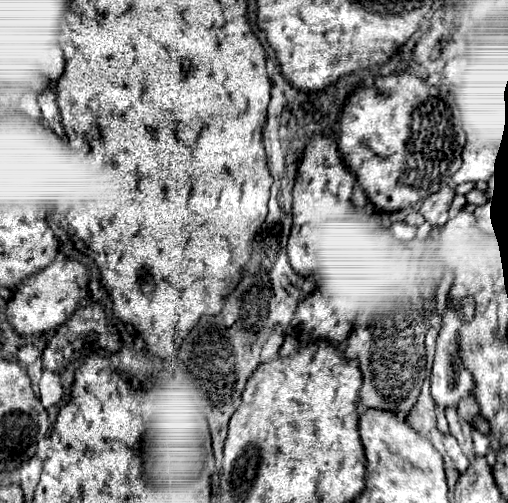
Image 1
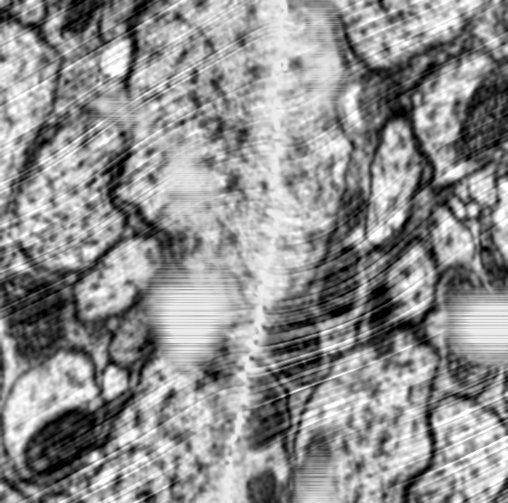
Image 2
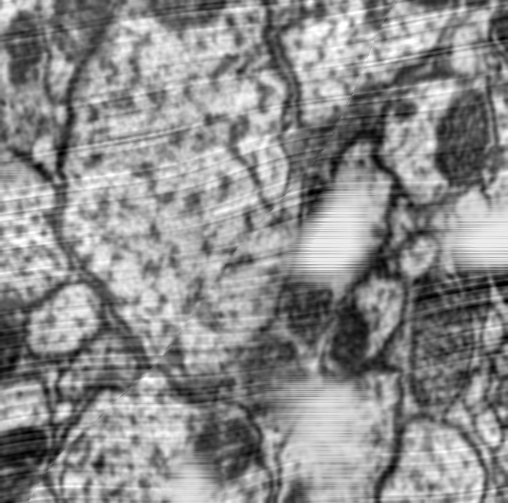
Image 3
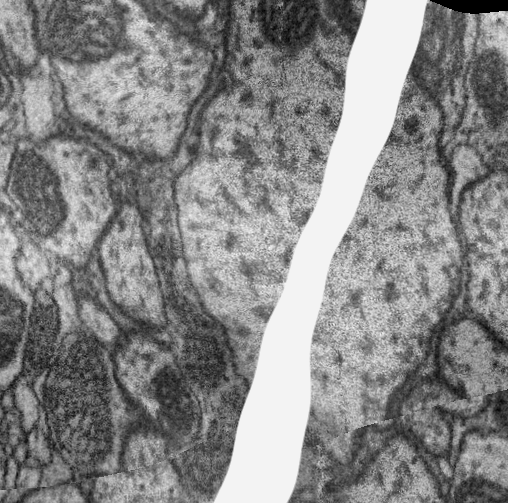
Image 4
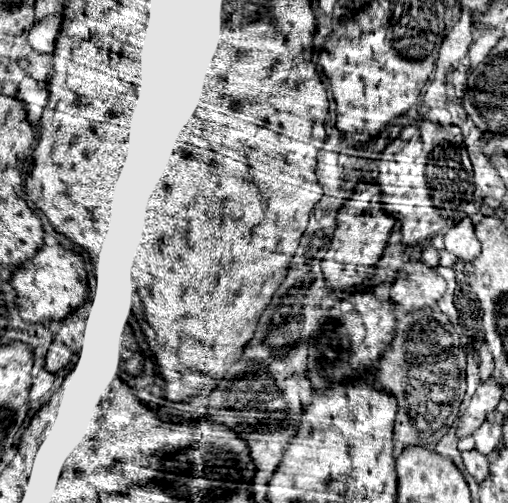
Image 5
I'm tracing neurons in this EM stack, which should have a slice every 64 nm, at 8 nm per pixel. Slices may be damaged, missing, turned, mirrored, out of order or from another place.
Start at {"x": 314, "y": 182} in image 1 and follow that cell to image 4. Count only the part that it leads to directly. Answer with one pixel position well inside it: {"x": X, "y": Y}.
{"x": 131, "y": 276}

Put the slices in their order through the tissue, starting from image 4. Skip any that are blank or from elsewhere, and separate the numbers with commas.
4, 3, 5, 2, 1

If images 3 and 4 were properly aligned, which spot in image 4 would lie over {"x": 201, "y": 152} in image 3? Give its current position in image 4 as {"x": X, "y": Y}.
{"x": 290, "y": 159}

